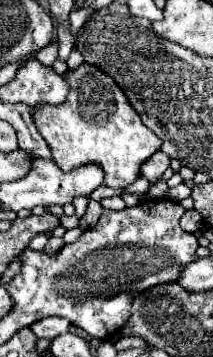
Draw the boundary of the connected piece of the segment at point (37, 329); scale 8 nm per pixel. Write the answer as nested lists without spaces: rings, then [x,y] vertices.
[[[42,318],[40,322],[34,322],[30,328],[32,328],[32,332],[34,332],[38,338],[54,340],[56,336],[68,332],[70,322],[68,322],[66,318]]]

